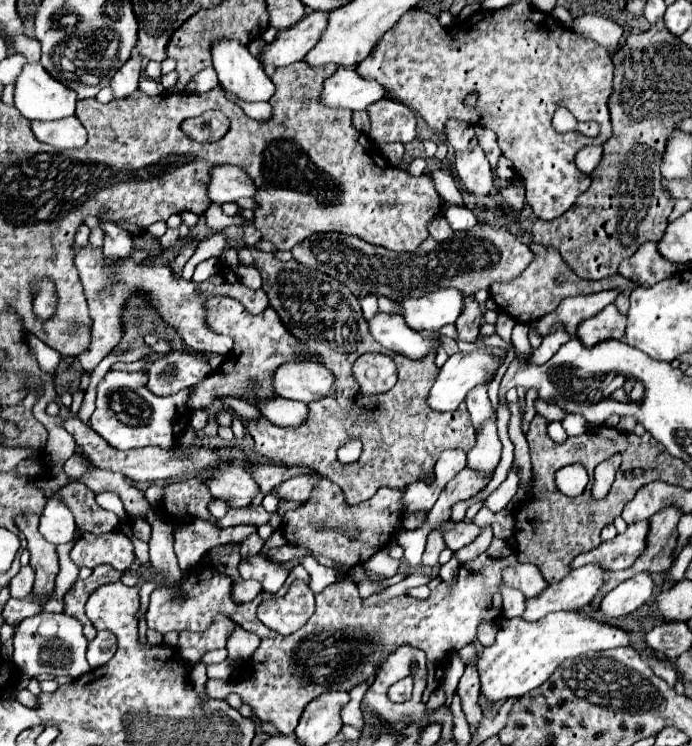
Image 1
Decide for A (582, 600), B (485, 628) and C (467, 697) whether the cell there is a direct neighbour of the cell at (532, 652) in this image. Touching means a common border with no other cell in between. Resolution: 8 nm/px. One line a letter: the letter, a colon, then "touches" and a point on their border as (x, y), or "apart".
A: touches (549, 612)
B: touches (495, 635)
C: touches (478, 676)

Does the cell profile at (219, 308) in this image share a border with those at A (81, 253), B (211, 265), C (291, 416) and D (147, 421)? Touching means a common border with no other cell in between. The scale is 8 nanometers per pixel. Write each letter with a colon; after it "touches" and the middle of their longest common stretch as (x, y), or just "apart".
A: touches (224, 334)
B: apart
C: touches (263, 399)
D: touches (187, 400)

